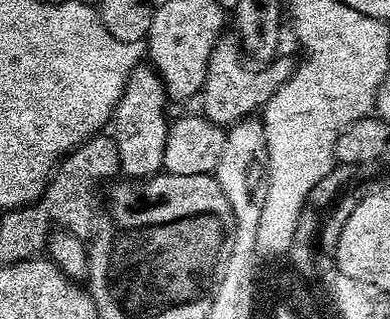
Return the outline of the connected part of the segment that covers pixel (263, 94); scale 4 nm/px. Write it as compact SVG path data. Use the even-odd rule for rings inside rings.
M221 36L207 63L207 75L199 94L200 112L211 123L228 127L264 110L271 95L275 95L275 91L279 91L279 87L283 87L283 83L287 83L293 74L295 61L285 56L278 55L271 63L250 63L241 52L241 44L237 42L236 36Z

